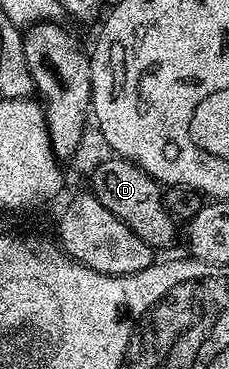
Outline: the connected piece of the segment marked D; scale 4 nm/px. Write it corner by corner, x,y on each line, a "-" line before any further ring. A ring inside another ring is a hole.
108,155
105,161
98,162
96,170
92,173
90,192
98,199
98,203
102,203
102,207
106,207
106,211
110,211
110,215
118,215
118,219
122,219
122,223
126,223
126,227
130,227
130,231
134,231
134,235
138,235
138,239
142,239
142,243
146,243
153,251
168,249
175,243
178,221
166,207
164,189
159,181
155,181
149,173
142,171
142,167
138,167
133,161

